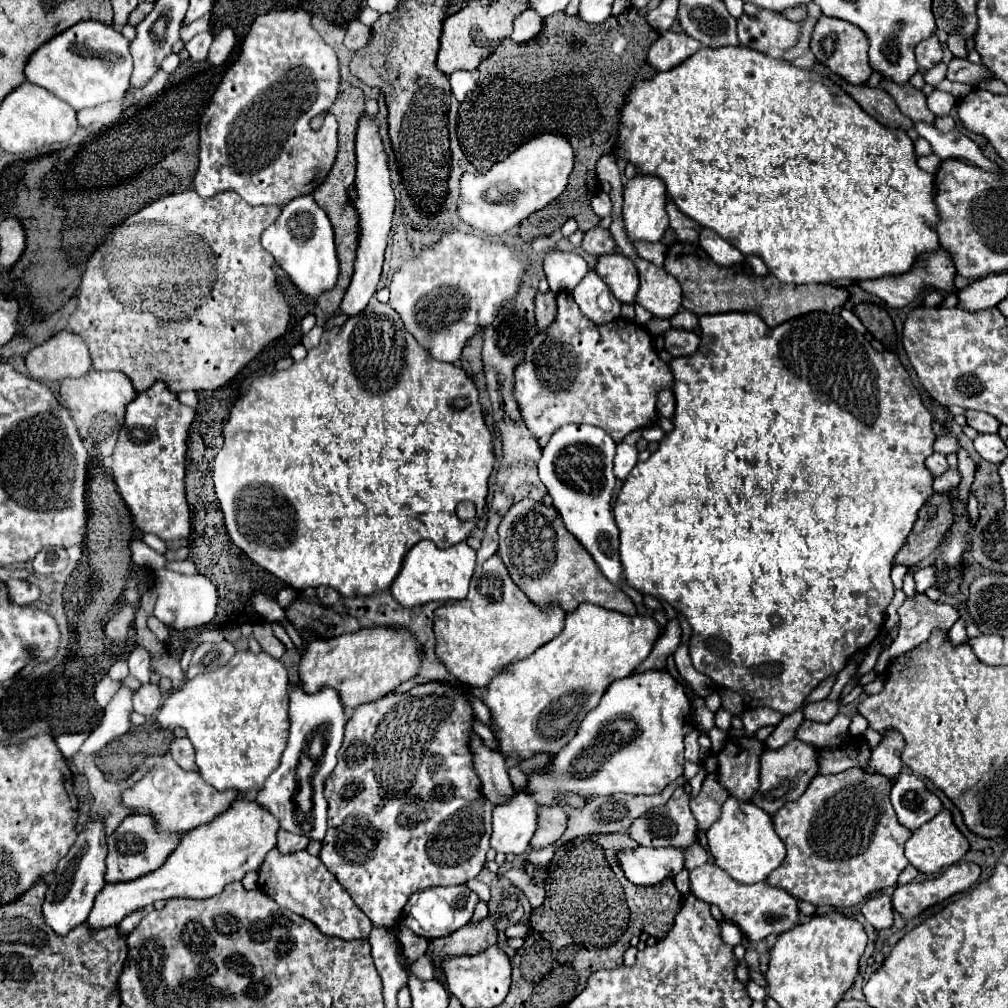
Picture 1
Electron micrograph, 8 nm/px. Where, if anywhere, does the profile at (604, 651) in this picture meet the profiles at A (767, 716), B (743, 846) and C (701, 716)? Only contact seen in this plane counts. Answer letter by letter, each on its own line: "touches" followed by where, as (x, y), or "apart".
A: apart
B: apart
C: apart

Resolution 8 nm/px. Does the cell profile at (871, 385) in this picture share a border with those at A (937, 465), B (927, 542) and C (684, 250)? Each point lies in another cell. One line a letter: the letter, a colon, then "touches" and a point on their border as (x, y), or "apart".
A: touches (926, 466)
B: touches (912, 528)
C: touches (764, 320)

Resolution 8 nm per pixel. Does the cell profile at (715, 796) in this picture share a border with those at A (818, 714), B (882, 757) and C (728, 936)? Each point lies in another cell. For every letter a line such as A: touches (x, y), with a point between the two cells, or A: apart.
A: apart
B: apart
C: apart

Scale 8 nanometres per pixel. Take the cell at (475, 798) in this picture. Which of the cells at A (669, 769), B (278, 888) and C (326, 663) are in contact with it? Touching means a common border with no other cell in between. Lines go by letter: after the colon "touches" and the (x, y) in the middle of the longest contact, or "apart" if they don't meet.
A: touches (491, 826)
B: touches (346, 891)
C: touches (371, 702)

